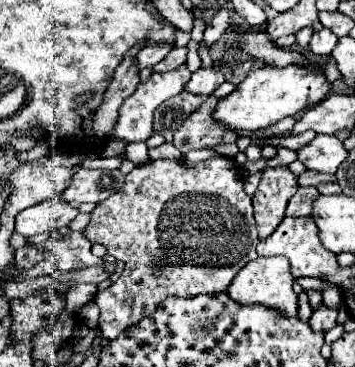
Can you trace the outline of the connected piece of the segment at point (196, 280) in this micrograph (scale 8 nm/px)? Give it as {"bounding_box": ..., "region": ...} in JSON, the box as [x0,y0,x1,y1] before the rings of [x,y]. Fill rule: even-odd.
{"bounding_box":[83,155,257,339],"region":[[[215,155],[205,163],[185,167],[177,159],[157,159],[127,173],[123,187],[91,211],[89,227],[83,233],[91,243],[105,245],[107,253],[125,263],[121,277],[107,289],[97,291],[95,303],[101,309],[99,331],[105,339],[115,339],[129,325],[153,313],[153,307],[169,295],[193,297],[201,293],[225,291],[247,261],[257,259],[257,229],[251,197],[243,191],[241,167],[235,159]]]}

